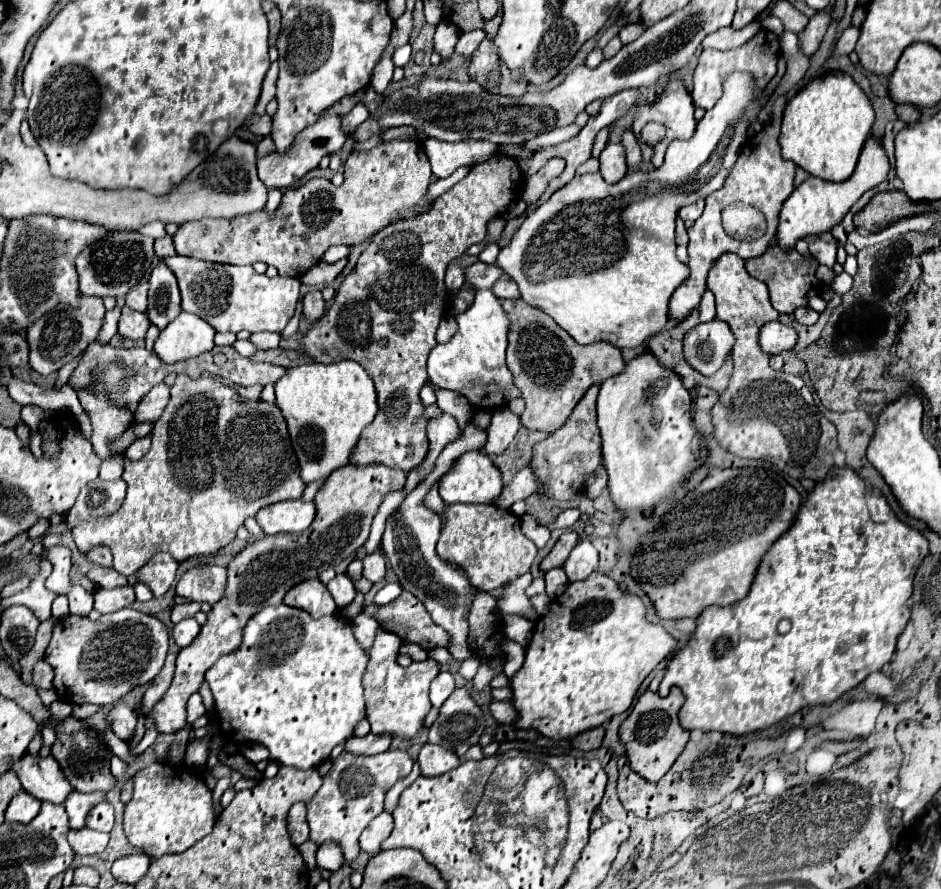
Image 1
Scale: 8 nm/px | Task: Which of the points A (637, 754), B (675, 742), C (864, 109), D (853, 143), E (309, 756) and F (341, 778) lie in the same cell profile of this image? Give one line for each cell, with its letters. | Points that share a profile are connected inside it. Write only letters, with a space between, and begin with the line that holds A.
A B
C D
E
F

